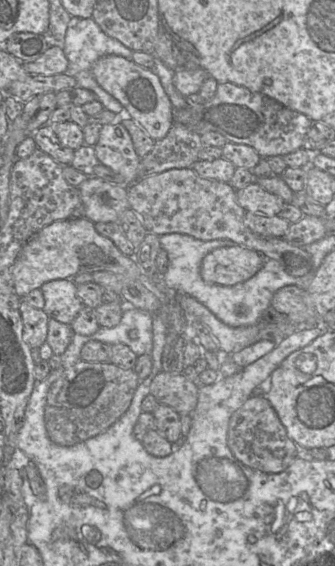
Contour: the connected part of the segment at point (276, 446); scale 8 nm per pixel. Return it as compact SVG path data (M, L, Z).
M261 394L252 395L232 414L228 427L228 446L242 464L269 474L278 474L286 470L298 458L299 449L288 436L267 397Z

